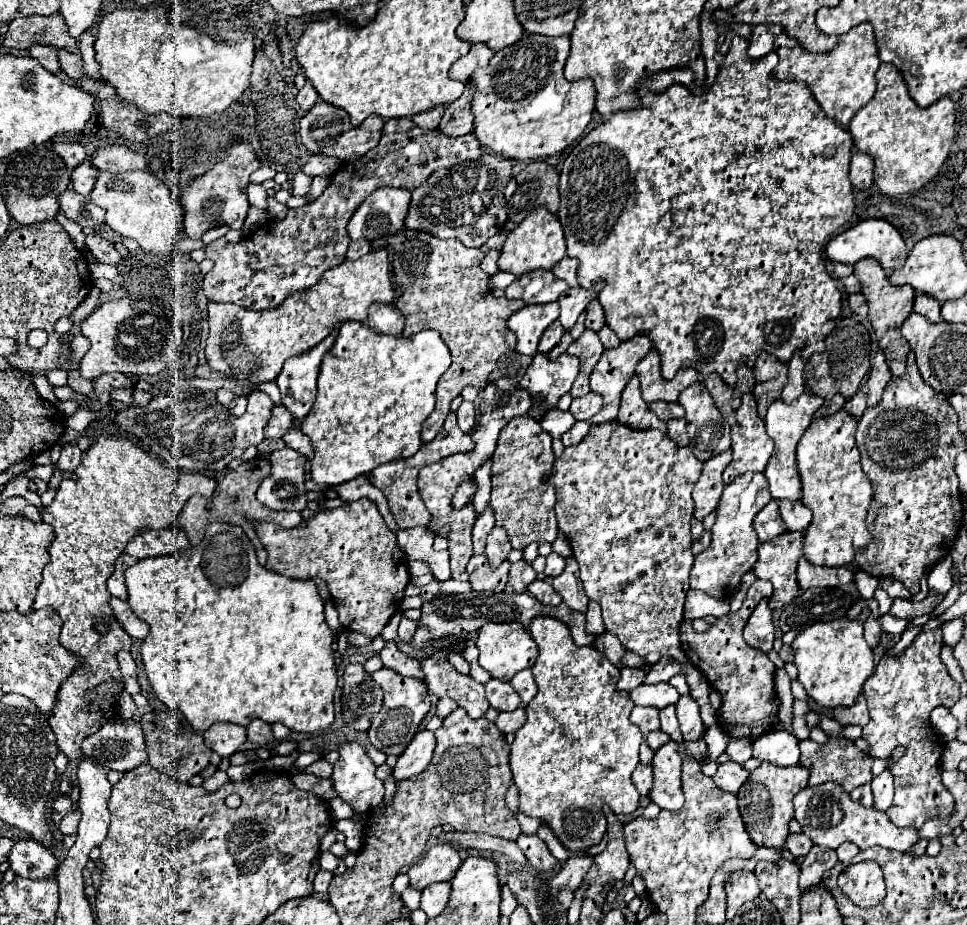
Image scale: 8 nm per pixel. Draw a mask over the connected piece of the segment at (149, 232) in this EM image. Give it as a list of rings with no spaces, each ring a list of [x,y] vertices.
[[[100,171],[90,199],[106,209],[106,223],[120,235],[132,237],[138,245],[154,255],[168,255],[176,241],[182,239],[184,213],[172,191],[152,171]]]

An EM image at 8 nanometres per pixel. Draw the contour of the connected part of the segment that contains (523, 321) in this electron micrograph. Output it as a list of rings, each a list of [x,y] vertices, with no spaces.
[[[558,303],[526,305],[508,319],[508,329],[516,335],[516,351],[524,355],[536,355],[538,341],[544,329],[560,315]]]

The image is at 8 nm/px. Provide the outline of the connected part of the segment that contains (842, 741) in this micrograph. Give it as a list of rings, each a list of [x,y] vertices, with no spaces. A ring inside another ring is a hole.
[[[828,737],[826,743],[814,743],[812,739],[804,739],[800,741],[800,765],[806,767],[810,771],[810,779],[808,785],[820,785],[826,781],[834,781],[838,783],[846,793],[850,793],[854,787],[870,783],[872,781],[872,757],[862,753],[852,739],[846,737]]]

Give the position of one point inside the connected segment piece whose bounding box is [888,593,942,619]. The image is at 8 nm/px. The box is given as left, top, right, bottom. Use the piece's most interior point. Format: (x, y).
(901, 608)

